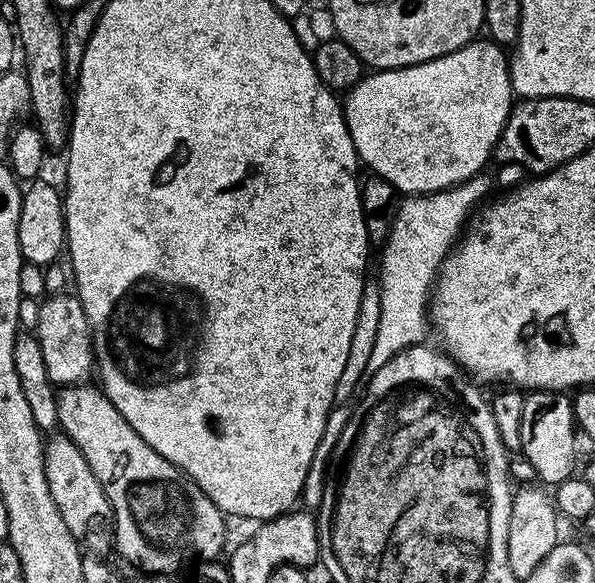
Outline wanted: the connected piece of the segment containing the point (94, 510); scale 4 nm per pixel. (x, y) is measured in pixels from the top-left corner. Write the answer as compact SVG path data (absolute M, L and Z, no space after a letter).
M58 435L59 437L55 437L46 442L45 448L43 450L43 454L45 455L45 479L49 483L49 495L53 495L53 503L57 503L57 511L61 511L61 519L65 519L65 527L69 527L69 531L71 534L75 536L76 541L82 543L84 546L87 545L92 554L95 555L103 555L106 554L106 549L109 550L113 545L113 516L111 513L111 504L109 503L109 499L105 495L105 491L103 490L103 485L97 479L97 475L93 475L93 471L89 471L89 463L85 463L85 455L81 455L81 451L77 451L77 447L72 441L66 437L66 435Z

